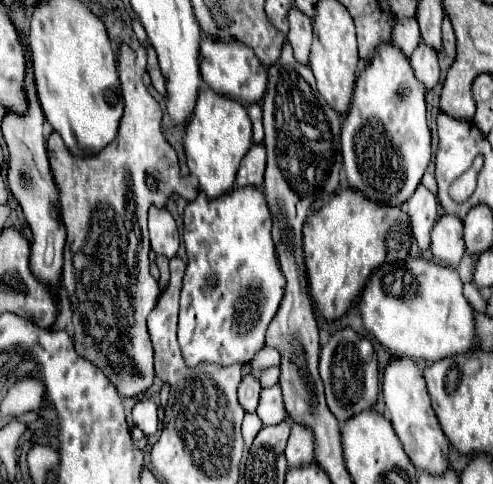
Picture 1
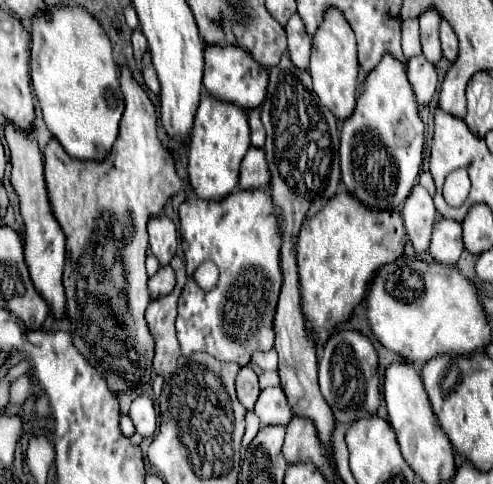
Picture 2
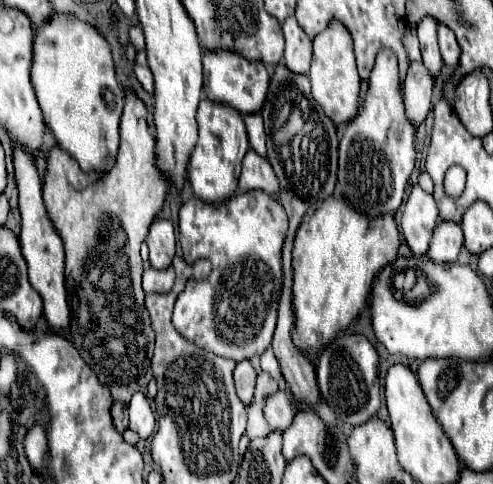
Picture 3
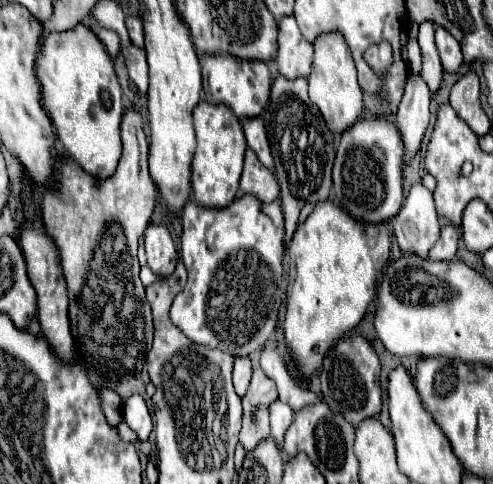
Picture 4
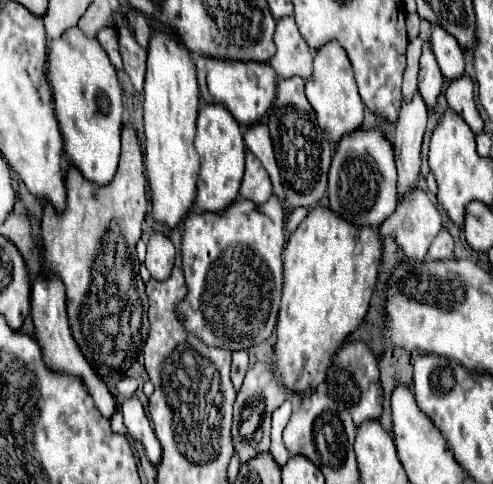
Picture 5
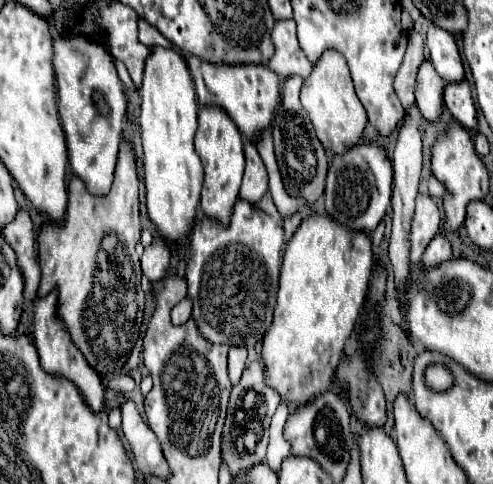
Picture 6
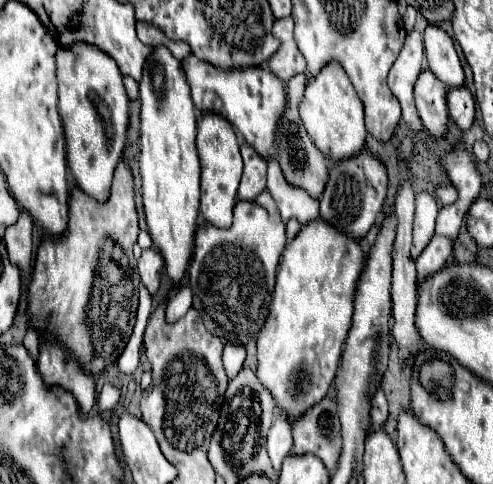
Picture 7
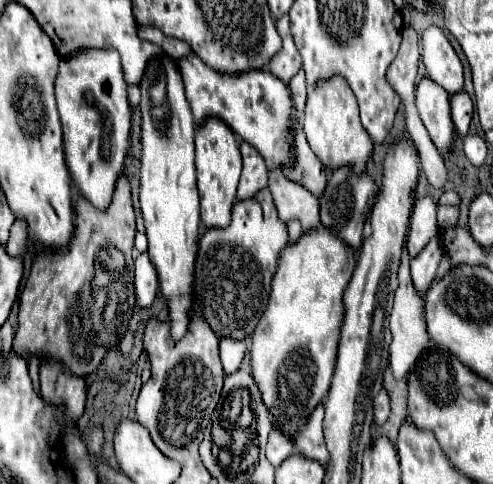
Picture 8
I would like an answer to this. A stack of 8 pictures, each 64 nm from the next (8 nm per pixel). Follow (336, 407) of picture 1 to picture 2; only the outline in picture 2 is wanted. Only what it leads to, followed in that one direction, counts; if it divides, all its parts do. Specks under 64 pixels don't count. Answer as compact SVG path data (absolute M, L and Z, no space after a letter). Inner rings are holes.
M338 332L322 348L318 360L320 390L334 414L342 424L352 424L360 418L376 414L380 406L380 376L378 376L378 356L372 342L360 332Z

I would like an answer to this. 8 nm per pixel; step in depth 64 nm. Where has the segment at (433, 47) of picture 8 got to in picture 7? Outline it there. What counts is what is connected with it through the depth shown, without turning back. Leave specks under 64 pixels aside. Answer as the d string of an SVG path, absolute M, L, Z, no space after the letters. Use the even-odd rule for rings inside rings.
M430 24L424 32L424 52L432 74L448 88L464 86L464 70L452 38L438 26Z

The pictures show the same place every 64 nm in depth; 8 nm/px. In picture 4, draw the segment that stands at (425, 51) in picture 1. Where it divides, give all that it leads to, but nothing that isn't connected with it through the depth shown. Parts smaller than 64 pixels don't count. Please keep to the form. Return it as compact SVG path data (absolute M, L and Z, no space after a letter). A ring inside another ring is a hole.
M416 76L416 80L408 80L406 92L396 112L396 128L400 130L404 142L404 166L408 166L416 156L416 152L420 150L420 142L430 118L428 106L430 106L430 92L424 80L420 80L420 76Z

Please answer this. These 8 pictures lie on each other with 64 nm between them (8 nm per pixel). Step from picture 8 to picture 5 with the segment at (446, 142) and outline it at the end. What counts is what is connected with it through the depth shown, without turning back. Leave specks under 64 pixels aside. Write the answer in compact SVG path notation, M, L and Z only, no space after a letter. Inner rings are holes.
M424 44L424 52L422 52L422 58L420 58L418 92L420 92L428 110L434 110L438 96L442 92L442 86L444 86L444 78L440 76L436 58L432 56L432 48L430 48L430 44Z

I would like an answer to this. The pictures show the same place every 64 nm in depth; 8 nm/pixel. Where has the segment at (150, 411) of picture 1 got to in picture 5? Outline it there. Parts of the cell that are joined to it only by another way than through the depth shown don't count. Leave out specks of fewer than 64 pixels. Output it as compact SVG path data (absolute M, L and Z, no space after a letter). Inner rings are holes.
M136 396L128 398L122 404L122 414L124 414L124 426L126 426L128 434L136 442L140 442L144 446L148 462L154 464L154 466L158 466L160 458L162 458L162 448L160 448L158 438L154 436L152 424L150 424L150 420L148 420L148 416L146 416L140 400Z

